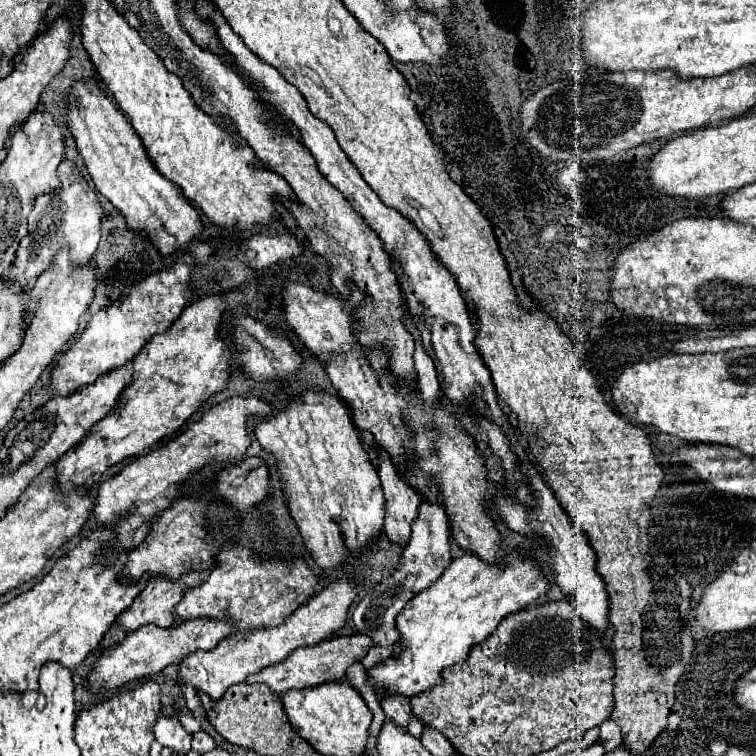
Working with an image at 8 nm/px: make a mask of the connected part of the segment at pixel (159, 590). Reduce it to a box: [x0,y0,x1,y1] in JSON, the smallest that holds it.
[116,578,184,632]

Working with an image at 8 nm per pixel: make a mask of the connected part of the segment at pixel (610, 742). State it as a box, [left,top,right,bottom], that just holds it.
[598,720,622,752]

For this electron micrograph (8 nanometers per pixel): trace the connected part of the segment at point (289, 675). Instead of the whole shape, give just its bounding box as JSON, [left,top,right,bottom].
[246,634,372,696]

